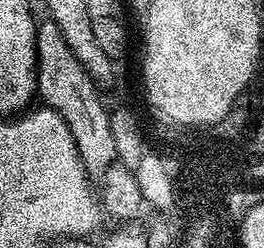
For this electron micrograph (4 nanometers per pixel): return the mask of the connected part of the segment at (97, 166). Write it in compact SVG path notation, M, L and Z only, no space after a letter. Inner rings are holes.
M53 21L38 23L38 85L41 102L66 119L78 152L91 180L100 181L117 160L115 138L109 125L110 111L98 96L99 88L85 71L84 65L64 41L64 35Z

